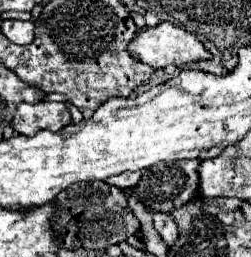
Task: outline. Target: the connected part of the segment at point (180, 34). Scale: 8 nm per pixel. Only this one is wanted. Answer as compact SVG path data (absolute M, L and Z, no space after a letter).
M162 22L138 32L138 36L130 42L130 54L152 68L164 68L168 64L184 66L188 62L212 58L196 36L172 22Z

